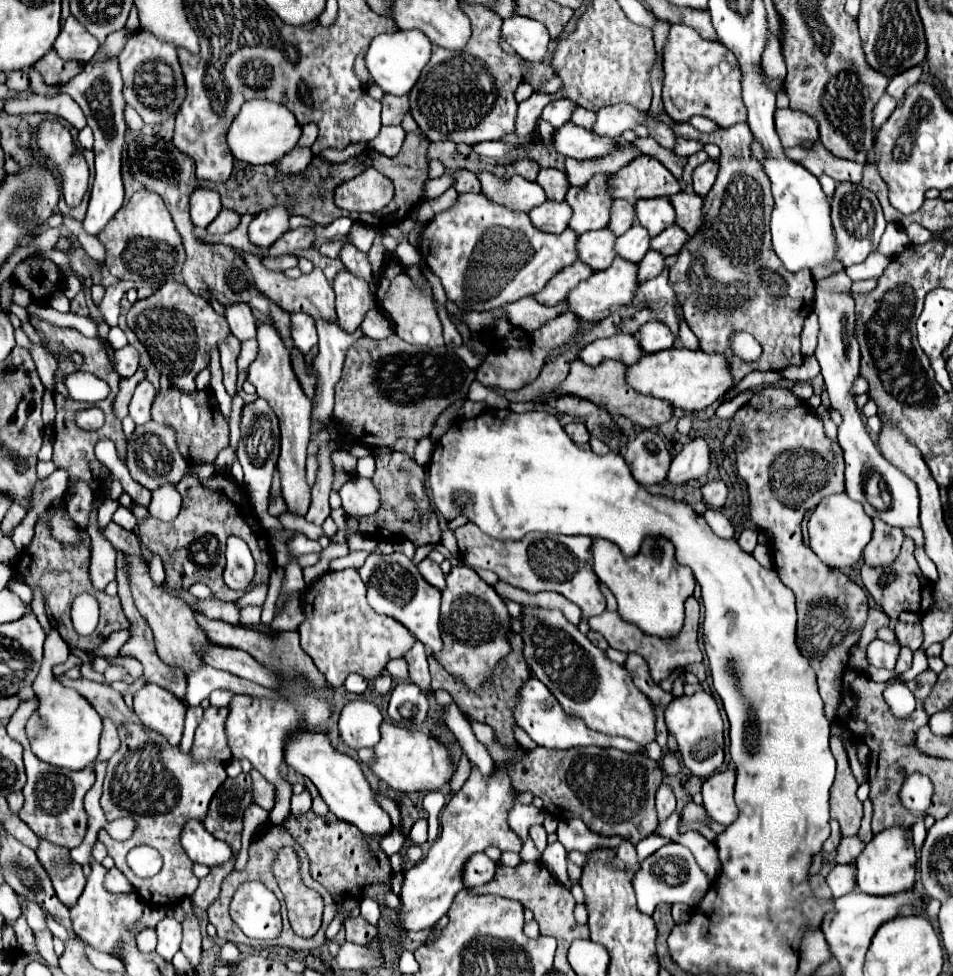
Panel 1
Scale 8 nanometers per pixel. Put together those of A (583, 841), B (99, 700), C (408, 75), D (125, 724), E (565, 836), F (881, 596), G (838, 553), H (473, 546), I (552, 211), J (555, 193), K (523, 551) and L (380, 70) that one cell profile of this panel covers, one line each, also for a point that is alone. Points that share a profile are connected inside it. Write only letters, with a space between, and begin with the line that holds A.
A E
B D
C L
F
G
H K
I
J

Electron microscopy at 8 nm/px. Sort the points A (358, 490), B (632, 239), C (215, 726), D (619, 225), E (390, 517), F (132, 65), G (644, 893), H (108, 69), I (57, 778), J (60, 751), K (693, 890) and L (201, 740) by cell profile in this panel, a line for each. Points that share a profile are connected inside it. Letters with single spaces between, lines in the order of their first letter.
A
B
C L
D
E
F
G K
H
I
J

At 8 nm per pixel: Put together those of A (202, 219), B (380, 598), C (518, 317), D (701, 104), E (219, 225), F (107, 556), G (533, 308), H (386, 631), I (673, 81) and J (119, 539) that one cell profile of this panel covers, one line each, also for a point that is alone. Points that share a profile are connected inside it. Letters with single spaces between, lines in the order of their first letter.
A
B
C G
D I
E
F
H
J

